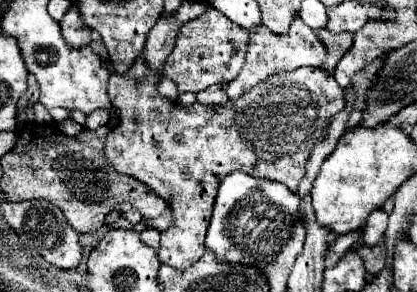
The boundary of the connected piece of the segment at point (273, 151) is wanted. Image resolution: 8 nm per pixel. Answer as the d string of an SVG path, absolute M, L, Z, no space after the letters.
M144 54L136 58L134 66L130 66L126 74L110 76L108 96L110 102L120 110L120 124L108 134L106 158L120 174L136 178L170 206L174 218L170 228L160 232L158 258L168 266L184 270L206 254L204 238L214 208L214 194L218 192L222 178L226 178L232 170L242 170L254 178L280 182L290 192L296 192L302 174L306 172L304 166L310 158L310 150L314 150L314 142L324 138L326 122L330 122L330 118L342 110L346 100L344 88L334 82L332 74L310 66L272 74L246 90L240 98L226 100L220 106L202 106L198 102L192 106L180 106L178 102L158 94L160 80L162 74L148 68Z

